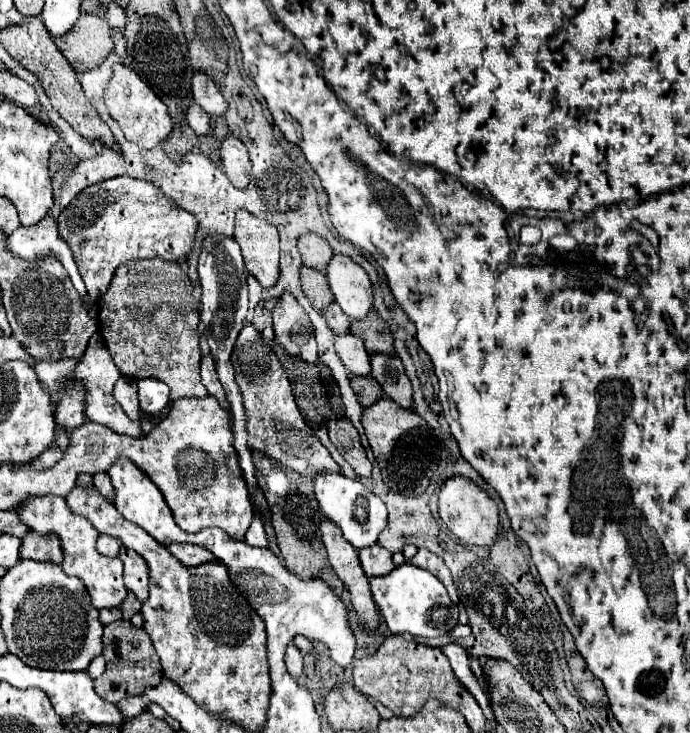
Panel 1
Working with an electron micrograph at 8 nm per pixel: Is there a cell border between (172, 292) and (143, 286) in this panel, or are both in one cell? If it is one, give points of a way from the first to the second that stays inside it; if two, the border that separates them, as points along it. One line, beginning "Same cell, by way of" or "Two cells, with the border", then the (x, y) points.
Same cell, by way of (157, 295)

